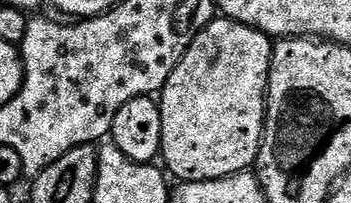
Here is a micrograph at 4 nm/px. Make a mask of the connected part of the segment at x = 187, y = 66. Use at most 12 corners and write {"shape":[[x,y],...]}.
{"shape":[[216,17],[158,96],[179,183],[254,168],[272,40]]}

